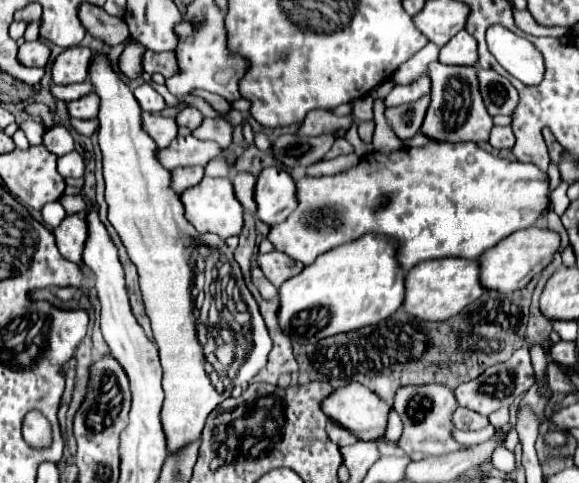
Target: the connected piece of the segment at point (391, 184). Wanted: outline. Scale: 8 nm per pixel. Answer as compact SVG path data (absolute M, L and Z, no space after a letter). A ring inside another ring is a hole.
M433 142L421 148L405 148L391 154L369 152L363 160L345 172L321 178L301 176L297 186L297 208L281 224L273 226L267 240L275 250L299 260L303 264L315 262L315 258L331 248L353 242L365 234L383 234L397 240L397 262L407 272L423 260L435 258L465 258L477 260L487 248L495 246L501 238L529 228L537 222L539 214L549 204L547 200L547 174L537 170L533 164L511 162L507 158L497 158L475 142ZM325 206L337 208L341 214L341 226L309 226L309 212L319 212Z

